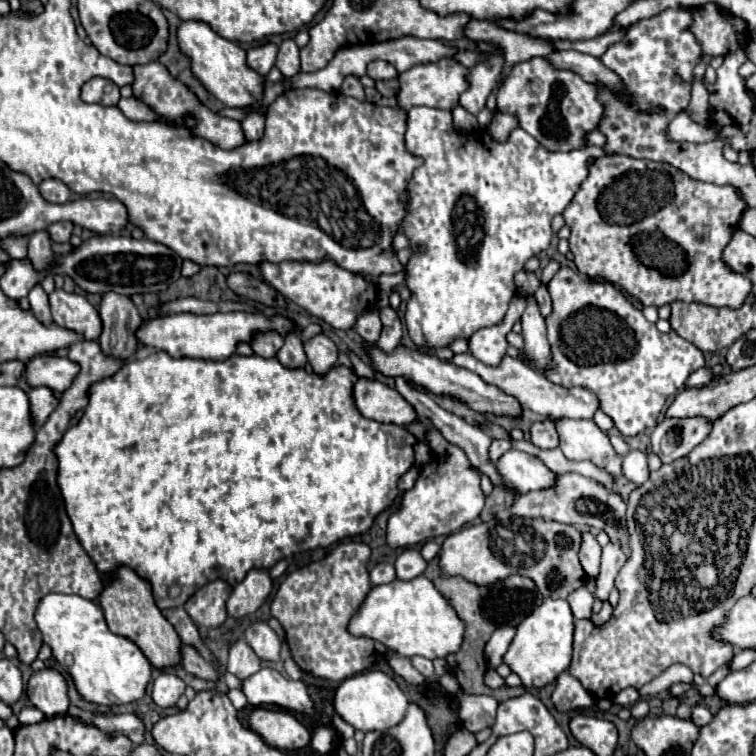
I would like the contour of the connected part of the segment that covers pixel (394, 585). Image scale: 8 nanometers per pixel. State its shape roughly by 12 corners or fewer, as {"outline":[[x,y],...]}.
{"outline":[[426,576],[372,586],[348,622],[412,658],[446,658],[462,620]]}

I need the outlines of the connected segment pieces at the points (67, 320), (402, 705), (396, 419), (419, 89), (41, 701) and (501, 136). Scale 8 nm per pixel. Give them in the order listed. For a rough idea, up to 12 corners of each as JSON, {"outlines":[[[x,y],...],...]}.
{"outlines":[[[50,294],[52,318],[60,328],[98,340],[102,320],[80,294]],[[388,674],[346,678],[334,710],[362,732],[386,730],[409,701]],[[358,378],[354,406],[364,418],[398,426],[416,420],[394,388]],[[442,58],[402,72],[398,106],[452,110],[462,64]],[[50,668],[26,684],[30,702],[46,718],[68,710],[66,680]],[[496,114],[488,126],[494,142],[506,142],[516,116]]]}

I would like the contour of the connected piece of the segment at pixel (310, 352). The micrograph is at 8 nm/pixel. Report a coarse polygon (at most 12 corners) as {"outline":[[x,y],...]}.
{"outline":[[324,334],[304,344],[308,362],[324,376],[338,360],[338,348]]}

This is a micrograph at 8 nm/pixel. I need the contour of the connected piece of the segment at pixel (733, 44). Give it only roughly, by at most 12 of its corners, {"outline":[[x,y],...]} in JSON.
{"outline":[[716,4],[690,8],[702,56],[742,48],[746,20]]}

